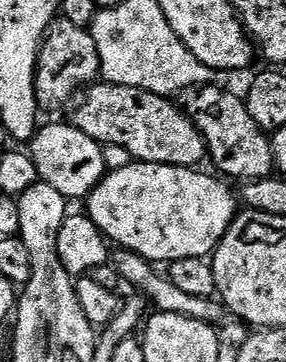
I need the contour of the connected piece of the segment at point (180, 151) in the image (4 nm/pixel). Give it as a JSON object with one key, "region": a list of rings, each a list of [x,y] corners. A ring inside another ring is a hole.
{"region":[[[97,81],[87,88],[86,94],[79,100],[79,103],[80,108],[76,111],[74,125],[78,129],[82,129],[82,133],[86,133],[86,137],[90,137],[95,143],[104,147],[122,145],[122,149],[131,153],[133,160],[156,162],[158,165],[196,169],[201,166],[200,162],[205,162],[208,146],[202,137],[202,133],[198,133],[198,129],[187,110],[183,106],[175,107],[174,104],[176,103],[171,98],[156,96],[146,89]]]}

